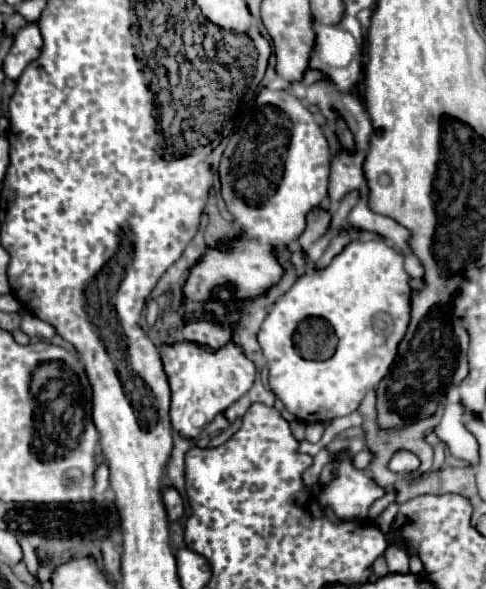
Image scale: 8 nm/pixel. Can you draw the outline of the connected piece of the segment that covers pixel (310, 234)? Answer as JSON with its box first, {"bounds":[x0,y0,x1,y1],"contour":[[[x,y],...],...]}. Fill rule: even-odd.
{"bounds":[299,209,331,251],"contour":[[[311,209],[307,215],[307,229],[299,237],[299,245],[307,251],[315,241],[325,237],[331,227],[331,211],[329,209]]]}

